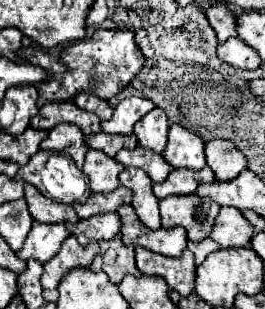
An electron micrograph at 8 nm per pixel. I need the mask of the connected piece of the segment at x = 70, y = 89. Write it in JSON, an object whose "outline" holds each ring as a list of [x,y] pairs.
{"outline":[[[119,28],[119,30],[95,30],[93,36],[87,40],[71,42],[61,52],[59,60],[67,66],[67,72],[59,80],[47,80],[45,84],[39,84],[39,100],[37,104],[43,106],[47,102],[61,102],[61,100],[73,100],[79,92],[95,94],[103,100],[109,100],[117,96],[143,68],[145,56],[135,42],[135,34],[131,30]]]}

